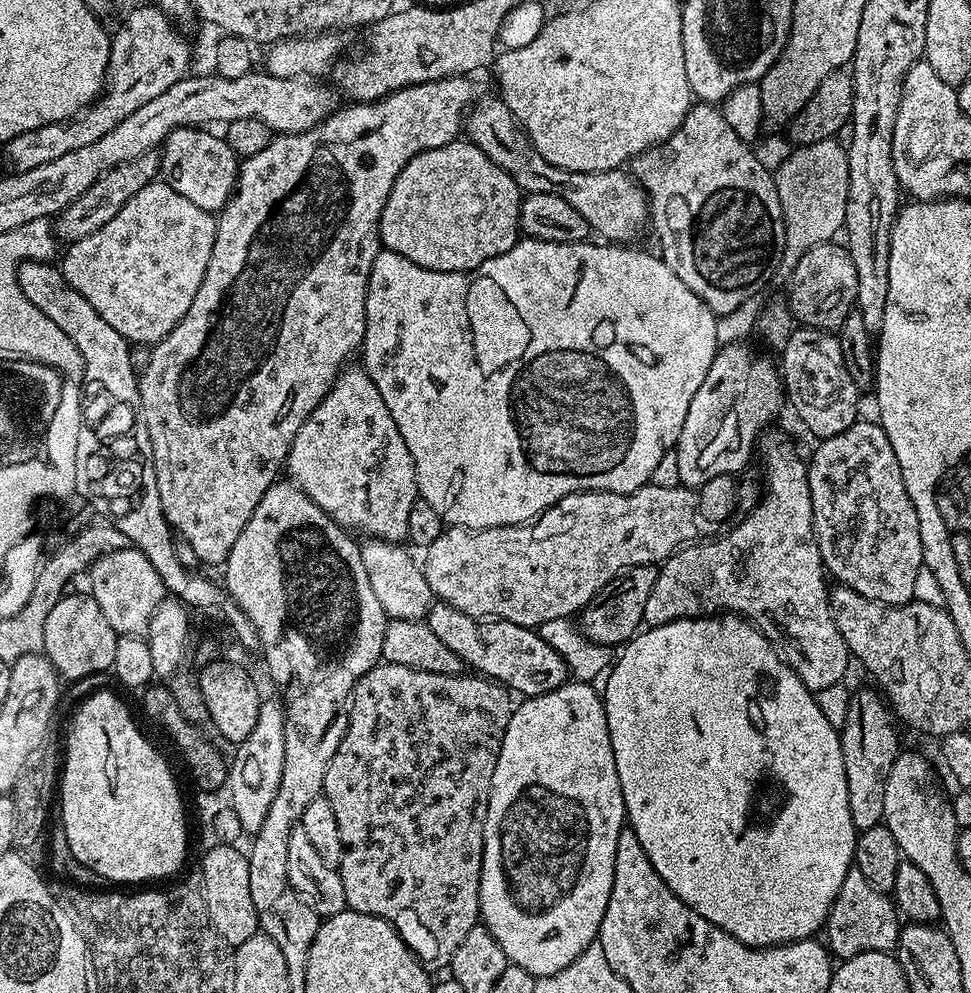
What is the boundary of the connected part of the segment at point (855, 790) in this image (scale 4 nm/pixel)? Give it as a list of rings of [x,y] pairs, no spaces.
[[[875,687],[872,688],[856,688],[851,693],[844,727],[839,729],[850,818],[860,832],[882,823],[886,810],[886,778],[890,778],[890,766],[894,766],[902,751],[900,740],[896,737],[894,712],[885,697]]]

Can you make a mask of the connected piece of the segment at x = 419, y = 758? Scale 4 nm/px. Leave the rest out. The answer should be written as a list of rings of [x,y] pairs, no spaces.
[[[381,662],[377,664],[376,667],[371,668],[365,676],[360,678],[356,684],[356,689],[352,691],[350,707],[347,709],[348,729],[342,738],[342,742],[338,746],[338,750],[334,750],[334,758],[330,758],[330,766],[326,766],[326,778],[324,779],[324,790],[322,793],[330,802],[330,806],[334,809],[334,819],[338,821],[338,830],[342,834],[344,853],[340,859],[338,871],[342,878],[342,890],[346,890],[348,908],[353,912],[377,916],[386,921],[386,923],[391,924],[394,931],[403,938],[404,945],[412,951],[413,956],[429,969],[440,968],[443,964],[444,967],[451,965],[452,959],[454,958],[454,950],[458,950],[458,946],[462,946],[462,941],[466,939],[466,934],[470,934],[470,930],[474,930],[474,926],[480,920],[480,875],[482,874],[482,854],[484,853],[484,823],[486,822],[486,810],[490,802],[494,766],[498,766],[498,754],[502,750],[502,738],[506,734],[506,726],[510,726],[510,718],[514,711],[513,693],[505,688],[504,685],[497,684],[496,681],[489,680],[479,674],[470,674],[472,676],[464,675],[465,674],[457,674],[451,676],[450,674],[434,674],[426,670],[414,670],[410,666],[398,666],[397,664],[389,664],[387,662]]]

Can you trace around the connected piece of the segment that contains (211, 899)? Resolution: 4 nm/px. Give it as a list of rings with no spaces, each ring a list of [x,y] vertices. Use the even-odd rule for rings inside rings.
[[[213,843],[213,848],[204,856],[198,865],[198,871],[204,877],[204,897],[206,910],[210,914],[210,922],[218,934],[230,946],[239,946],[246,938],[260,932],[260,919],[254,906],[254,898],[250,898],[250,866],[247,855],[239,852],[239,847]]]

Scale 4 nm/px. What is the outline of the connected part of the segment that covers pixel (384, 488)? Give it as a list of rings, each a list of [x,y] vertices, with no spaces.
[[[345,367],[339,378],[332,383],[332,388],[322,398],[320,405],[312,411],[312,415],[309,416],[306,422],[302,422],[298,434],[294,434],[294,442],[290,446],[286,461],[286,476],[288,472],[287,479],[305,492],[341,528],[351,530],[353,533],[365,532],[363,535],[368,538],[404,542],[408,540],[410,510],[418,498],[416,475],[414,474],[414,458],[410,458],[410,450],[406,450],[406,442],[402,442],[402,434],[398,434],[398,426],[394,423],[394,417],[390,415],[390,410],[386,410],[386,402],[382,402],[382,394],[378,394],[378,386],[374,386],[374,382],[363,367],[352,367]]]

